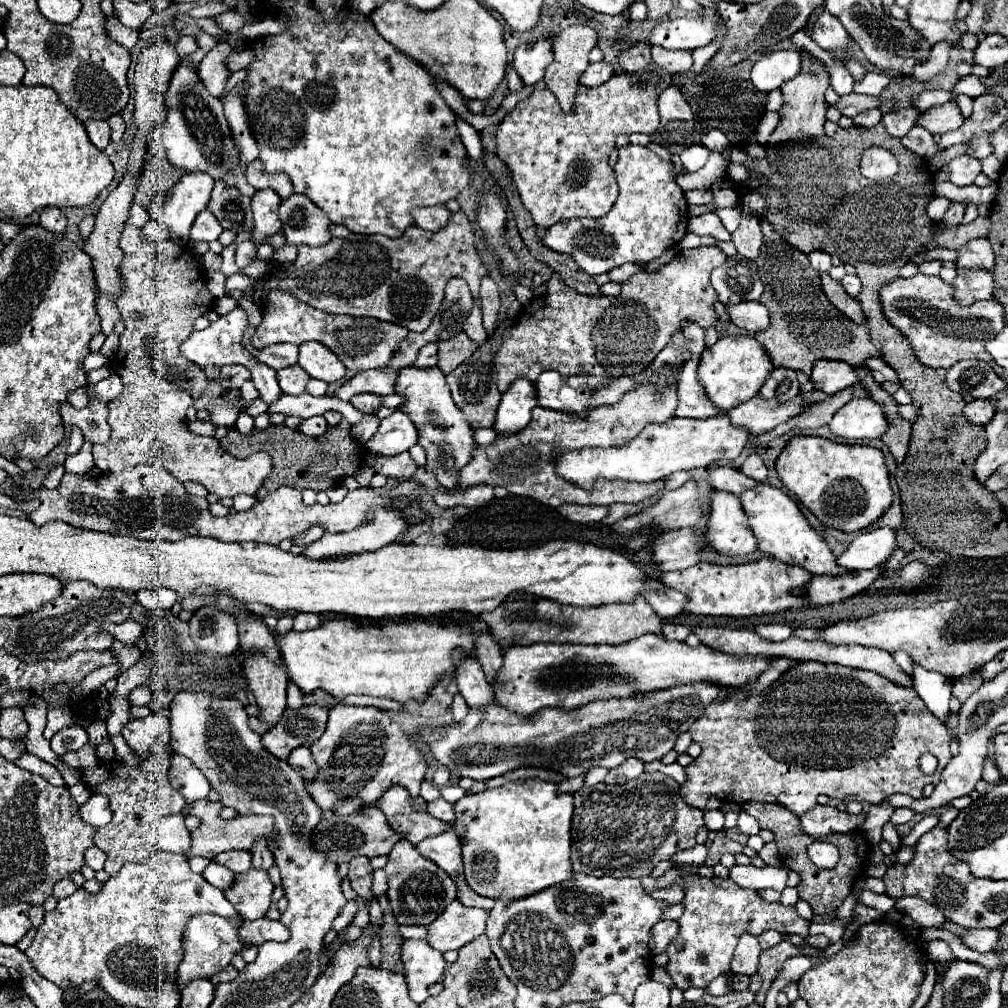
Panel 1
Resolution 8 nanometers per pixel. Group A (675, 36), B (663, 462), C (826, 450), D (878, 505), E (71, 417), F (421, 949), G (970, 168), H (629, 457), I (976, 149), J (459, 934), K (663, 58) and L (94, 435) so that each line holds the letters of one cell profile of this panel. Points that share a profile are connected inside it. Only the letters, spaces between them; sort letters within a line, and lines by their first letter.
A
B H
C D
E L
F
G
I
J
K

